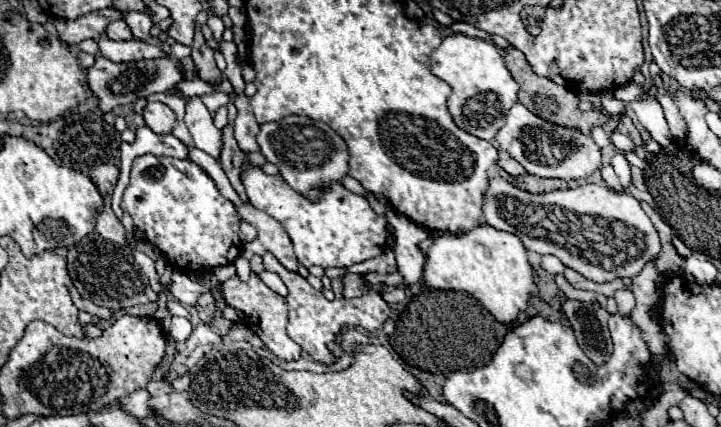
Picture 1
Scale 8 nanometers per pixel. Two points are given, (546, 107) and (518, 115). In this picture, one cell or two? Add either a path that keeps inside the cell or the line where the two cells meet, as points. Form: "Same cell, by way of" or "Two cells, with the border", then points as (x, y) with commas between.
Two cells, with the border (518, 101), (524, 104), (535, 116), (539, 116), (539, 118), (551, 122), (551, 124), (579, 130)

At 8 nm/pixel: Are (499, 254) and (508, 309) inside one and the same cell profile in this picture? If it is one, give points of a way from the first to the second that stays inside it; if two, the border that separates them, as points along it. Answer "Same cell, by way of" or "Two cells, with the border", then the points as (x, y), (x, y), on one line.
Same cell, by way of (507, 282)

